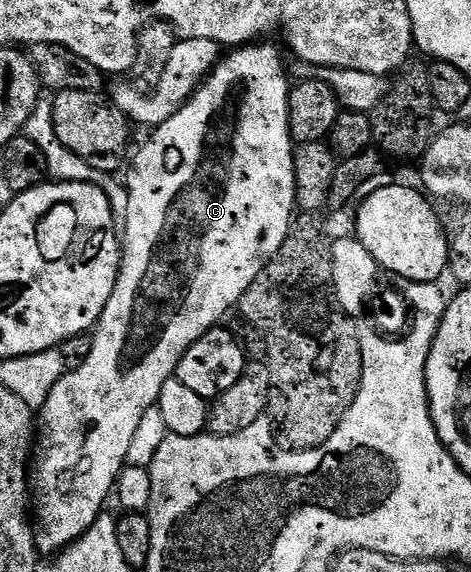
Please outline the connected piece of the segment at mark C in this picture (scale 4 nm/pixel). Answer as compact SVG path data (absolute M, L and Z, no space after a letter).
M262 40L257 44L247 44L241 48L235 49L233 52L227 53L225 57L219 61L214 70L206 79L203 80L202 85L190 98L184 108L180 108L180 112L176 112L176 116L172 116L172 120L168 120L164 124L160 124L153 131L154 134L150 138L150 142L146 142L138 150L138 155L134 158L134 171L124 178L125 186L128 190L129 197L129 221L127 232L120 238L120 245L122 247L122 263L118 269L118 283L112 292L112 296L108 300L108 304L104 308L101 318L98 319L96 329L93 331L94 343L92 344L92 352L88 352L88 360L84 360L84 364L80 364L80 368L75 370L67 370L62 375L62 379L56 384L56 388L52 388L52 392L48 392L48 400L43 404L40 417L36 422L36 445L32 450L32 465L28 470L28 486L32 491L32 514L36 519L36 534L40 539L38 542L38 553L42 556L54 556L63 548L72 545L77 538L83 538L87 532L92 528L92 524L97 520L99 514L103 513L106 502L106 497L111 497L112 491L115 489L118 481L118 474L122 471L122 467L127 465L127 458L129 456L129 448L132 445L132 438L136 433L136 428L140 425L140 420L143 419L146 410L158 405L158 397L162 391L162 385L175 377L180 360L184 356L184 352L188 352L188 348L192 348L192 344L196 344L196 340L200 340L200 336L204 336L207 332L215 329L219 325L218 322L230 309L237 307L242 301L244 292L248 292L248 288L252 284L252 280L256 280L256 276L260 276L260 272L270 262L270 257L276 253L284 244L284 240L288 236L288 228L290 227L292 219L296 214L296 203L294 197L296 196L296 176L294 175L294 147L296 145L294 138L290 135L290 91L292 89L292 82L285 78L286 66L282 63L282 54L276 47L270 43L270 40Z

